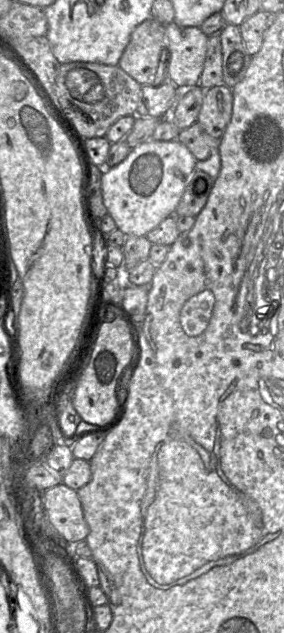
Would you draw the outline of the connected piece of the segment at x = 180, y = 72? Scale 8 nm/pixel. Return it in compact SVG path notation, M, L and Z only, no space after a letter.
M166 25L169 62L168 81L179 90L197 86L204 68L208 36L200 27Z

